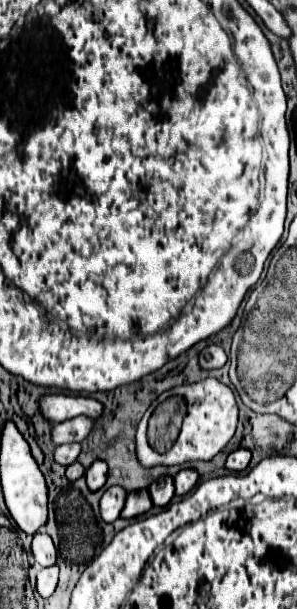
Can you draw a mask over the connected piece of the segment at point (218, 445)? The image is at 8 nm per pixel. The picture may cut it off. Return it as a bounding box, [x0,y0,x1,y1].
[136,379,238,467]

